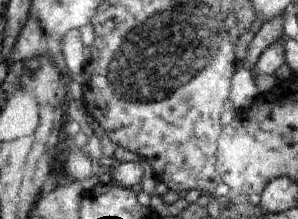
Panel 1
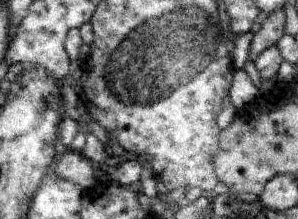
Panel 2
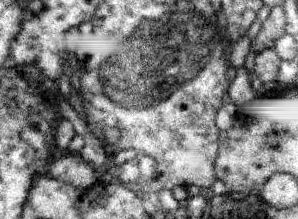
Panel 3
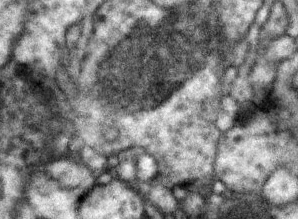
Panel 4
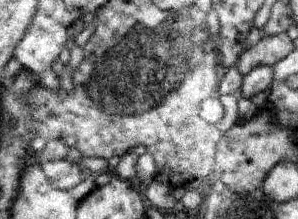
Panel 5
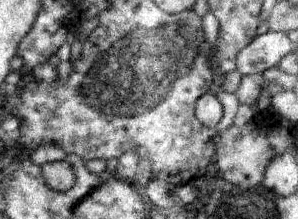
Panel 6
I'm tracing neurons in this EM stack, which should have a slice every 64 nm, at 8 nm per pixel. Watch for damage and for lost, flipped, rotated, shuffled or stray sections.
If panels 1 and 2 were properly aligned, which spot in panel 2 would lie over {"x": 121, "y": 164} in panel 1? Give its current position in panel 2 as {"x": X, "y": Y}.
{"x": 121, "y": 164}

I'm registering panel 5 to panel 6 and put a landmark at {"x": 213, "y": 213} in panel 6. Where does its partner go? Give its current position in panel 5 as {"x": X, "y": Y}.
{"x": 213, "y": 213}

